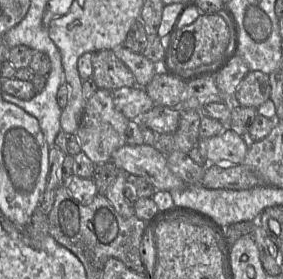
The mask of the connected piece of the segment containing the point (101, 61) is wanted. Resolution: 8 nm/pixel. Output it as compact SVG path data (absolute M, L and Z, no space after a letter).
M113 50L92 53L92 78L99 89L114 91L121 87L133 87L135 78L129 68Z

